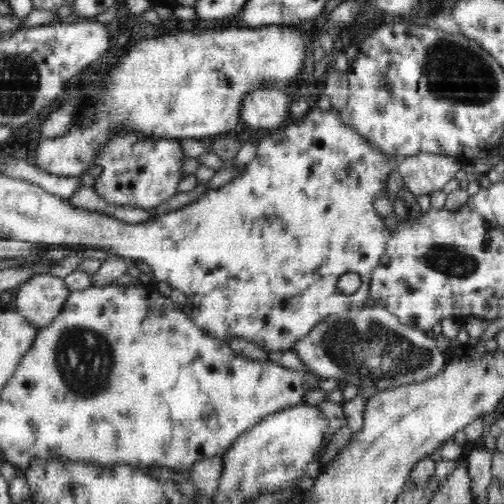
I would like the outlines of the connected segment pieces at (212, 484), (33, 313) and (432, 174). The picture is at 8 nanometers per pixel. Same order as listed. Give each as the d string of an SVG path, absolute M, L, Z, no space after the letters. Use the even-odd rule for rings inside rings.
M218 456L199 460L189 468L189 478L201 492L199 497L209 499L214 495L222 470L224 470L223 457Z
M50 273L33 276L14 292L20 315L36 328L51 323L71 293L63 278Z
M422 153L401 159L398 172L404 186L414 195L430 194L456 176L461 164L454 158L438 154Z

